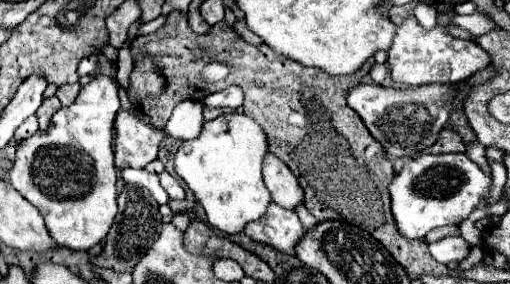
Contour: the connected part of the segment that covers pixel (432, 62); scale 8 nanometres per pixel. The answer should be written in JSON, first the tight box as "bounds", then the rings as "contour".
{"bounds":[388,16,490,86],"contour":[[[414,16],[406,18],[396,28],[392,48],[388,50],[390,78],[404,86],[422,86],[426,82],[462,82],[478,70],[484,70],[488,64],[490,54],[476,42],[454,38],[442,24],[426,30]]]}

